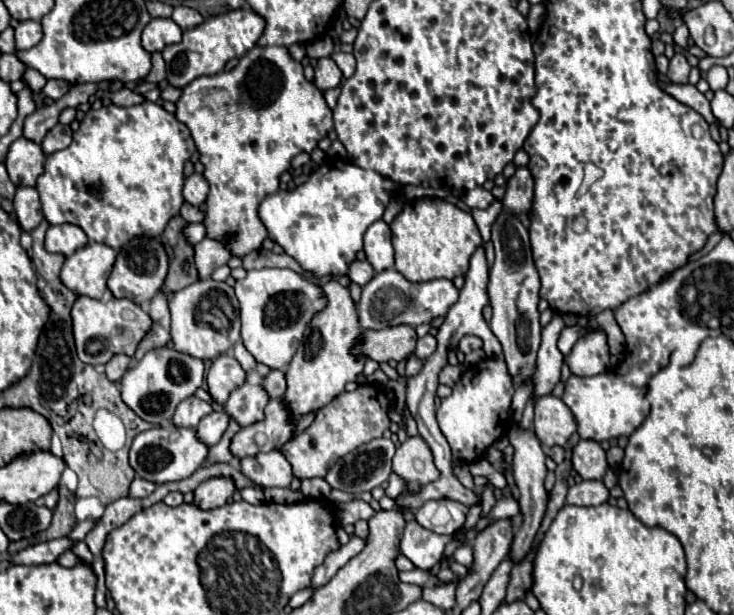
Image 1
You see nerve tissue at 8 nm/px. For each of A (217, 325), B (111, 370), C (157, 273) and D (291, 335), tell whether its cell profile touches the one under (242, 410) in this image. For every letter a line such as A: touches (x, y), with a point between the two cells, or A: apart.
A: apart
B: apart
C: apart
D: apart

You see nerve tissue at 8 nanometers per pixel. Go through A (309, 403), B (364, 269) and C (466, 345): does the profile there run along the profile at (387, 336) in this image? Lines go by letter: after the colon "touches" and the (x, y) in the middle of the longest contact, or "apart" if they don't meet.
A: touches (354, 345)
B: apart
C: apart

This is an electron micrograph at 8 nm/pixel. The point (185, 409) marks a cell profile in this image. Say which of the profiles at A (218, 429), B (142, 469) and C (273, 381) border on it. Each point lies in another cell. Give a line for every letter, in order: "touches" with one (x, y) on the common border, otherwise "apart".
A: touches (202, 418)
B: touches (181, 426)
C: apart

